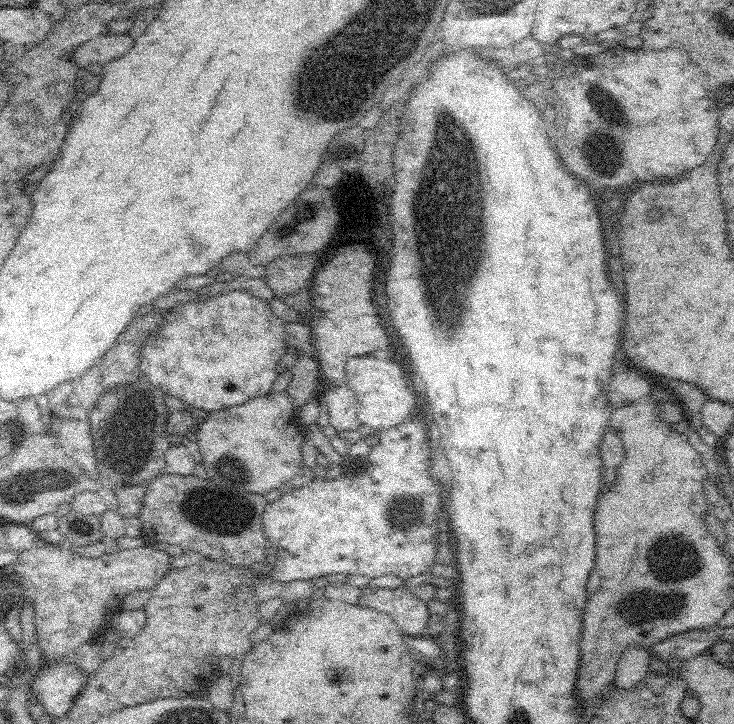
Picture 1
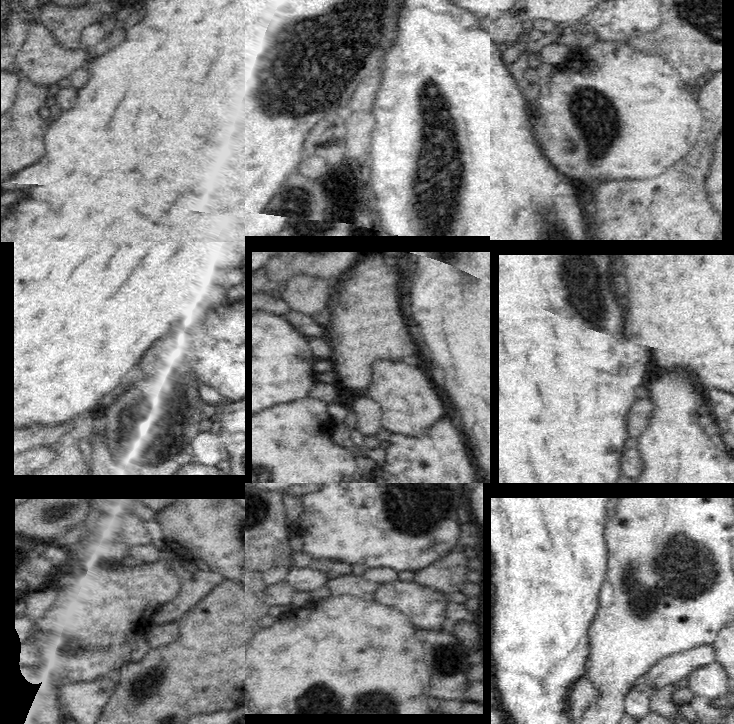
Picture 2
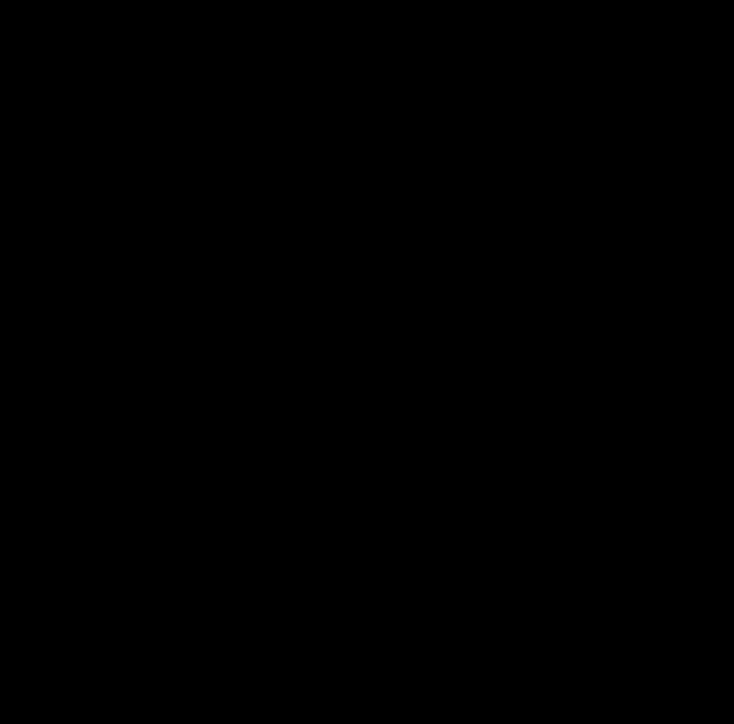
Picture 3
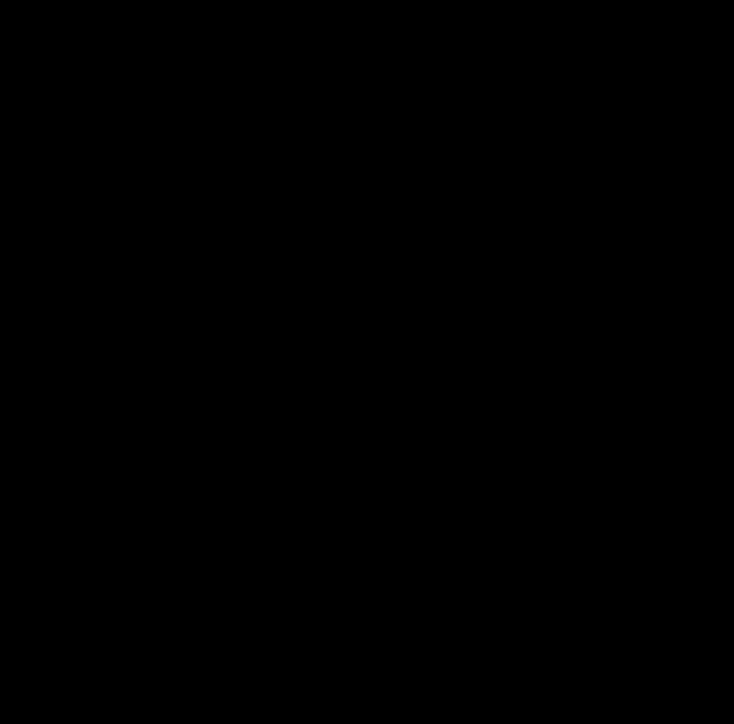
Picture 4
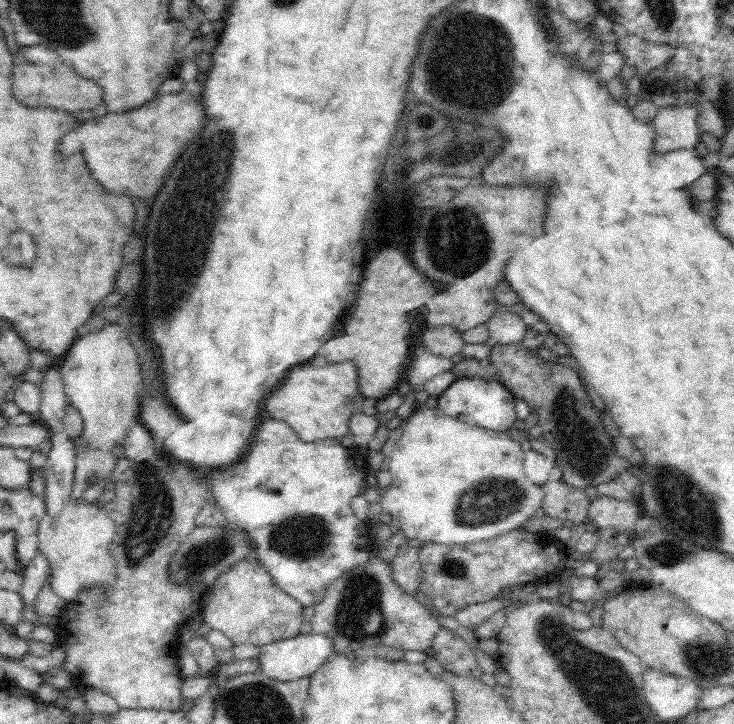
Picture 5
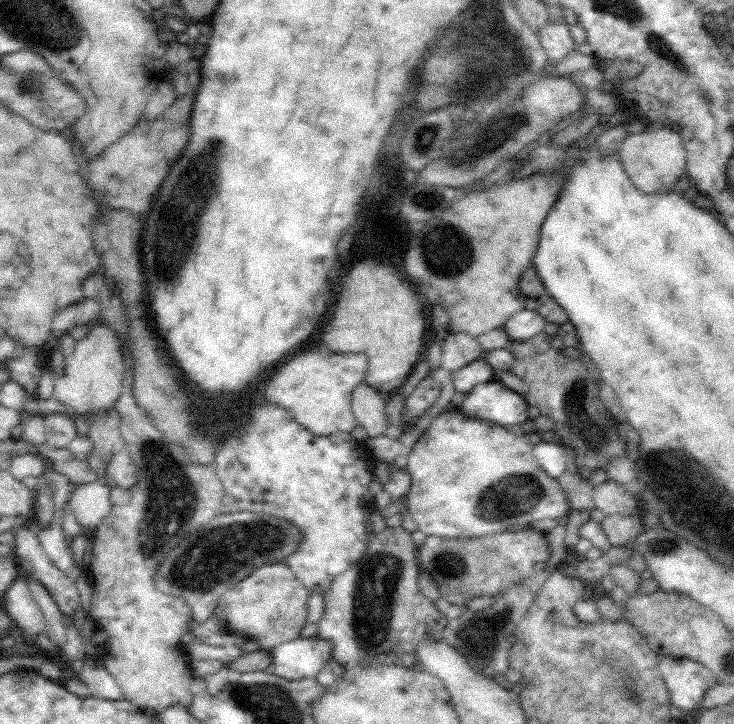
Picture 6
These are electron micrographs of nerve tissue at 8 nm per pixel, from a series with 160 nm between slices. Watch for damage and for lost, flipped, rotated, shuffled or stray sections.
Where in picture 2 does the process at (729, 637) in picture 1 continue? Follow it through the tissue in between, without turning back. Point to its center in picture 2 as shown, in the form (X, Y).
(680, 666)

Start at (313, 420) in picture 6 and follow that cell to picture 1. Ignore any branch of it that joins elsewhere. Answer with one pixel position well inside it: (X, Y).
(385, 402)

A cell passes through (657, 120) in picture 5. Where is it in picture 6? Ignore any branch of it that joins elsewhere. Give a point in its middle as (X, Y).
(656, 158)

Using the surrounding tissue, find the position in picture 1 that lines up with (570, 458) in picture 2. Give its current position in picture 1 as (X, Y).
(545, 449)

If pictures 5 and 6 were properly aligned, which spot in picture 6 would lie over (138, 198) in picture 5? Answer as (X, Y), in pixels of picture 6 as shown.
(122, 206)

